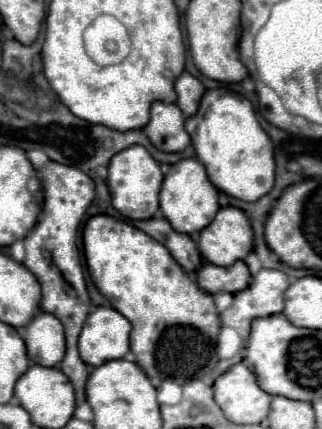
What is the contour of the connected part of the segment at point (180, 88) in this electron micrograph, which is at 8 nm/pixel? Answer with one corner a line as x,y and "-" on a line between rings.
187,71
181,73
181,77
177,77
175,81
175,91
179,95
177,99
177,105
181,105
181,111
189,117
193,113
197,113
197,107
199,107
199,101
205,93
203,85
199,79
195,79
193,75
189,75

